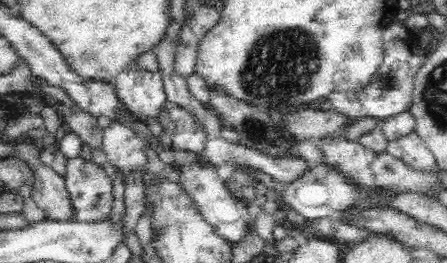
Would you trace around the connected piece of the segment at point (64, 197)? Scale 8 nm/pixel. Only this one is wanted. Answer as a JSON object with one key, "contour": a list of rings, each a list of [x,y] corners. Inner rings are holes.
{"contour":[[[21,139],[16,147],[20,147],[18,157],[28,161],[34,167],[35,184],[31,194],[38,208],[44,210],[48,219],[60,222],[76,221],[76,207],[66,187],[66,179],[56,173],[52,167],[42,166],[35,158],[38,151],[32,142]]]}

